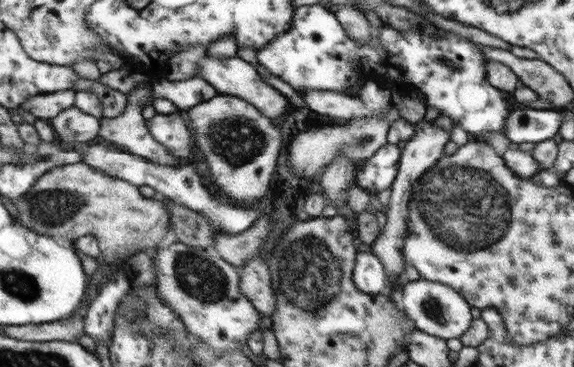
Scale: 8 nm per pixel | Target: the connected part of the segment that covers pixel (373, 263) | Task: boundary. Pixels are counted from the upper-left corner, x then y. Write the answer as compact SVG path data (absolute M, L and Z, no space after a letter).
M360 252L355 262L354 280L359 291L369 295L381 294L387 285L386 268L379 257Z

